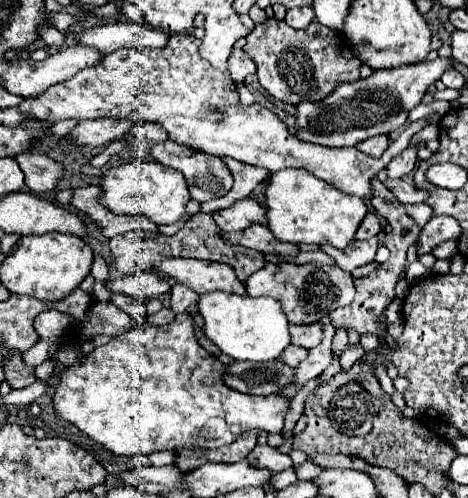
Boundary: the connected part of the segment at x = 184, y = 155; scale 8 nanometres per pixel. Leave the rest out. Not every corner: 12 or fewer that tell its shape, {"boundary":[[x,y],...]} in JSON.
{"boundary":[[160,142],[152,158],[184,174],[192,200],[232,188],[222,158]]}

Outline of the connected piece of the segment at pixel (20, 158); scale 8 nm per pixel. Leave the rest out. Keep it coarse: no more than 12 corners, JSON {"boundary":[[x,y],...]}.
{"boundary":[[40,152],[14,156],[32,192],[52,190],[62,164]]}

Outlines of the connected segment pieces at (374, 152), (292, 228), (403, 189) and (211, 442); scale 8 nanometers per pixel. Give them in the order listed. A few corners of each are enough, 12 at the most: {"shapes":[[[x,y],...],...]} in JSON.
{"shapes":[[[388,136],[368,138],[356,148],[372,158],[380,158],[388,148]],[[298,168],[270,176],[268,228],[292,244],[352,244],[368,206]],[[384,180],[402,204],[418,204],[428,198],[406,180]],[[190,314],[60,372],[54,412],[118,456],[282,432]]]}

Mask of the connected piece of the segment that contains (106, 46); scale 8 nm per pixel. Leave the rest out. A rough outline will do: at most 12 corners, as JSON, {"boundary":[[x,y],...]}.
{"boundary":[[104,24],[78,44],[102,54],[120,48],[162,48],[168,34],[148,24]]}

